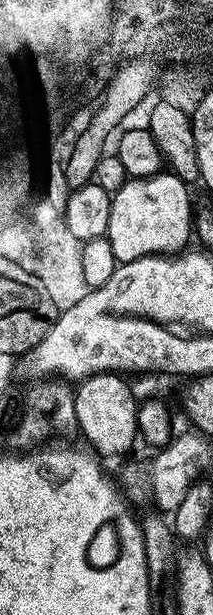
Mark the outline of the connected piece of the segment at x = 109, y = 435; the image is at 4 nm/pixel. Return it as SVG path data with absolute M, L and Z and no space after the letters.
M106 372L104 374L90 375L88 378L81 380L75 388L74 408L79 432L83 434L88 444L97 454L116 455L126 452L138 437L137 434L137 400L134 399L131 389L121 374L117 372Z

